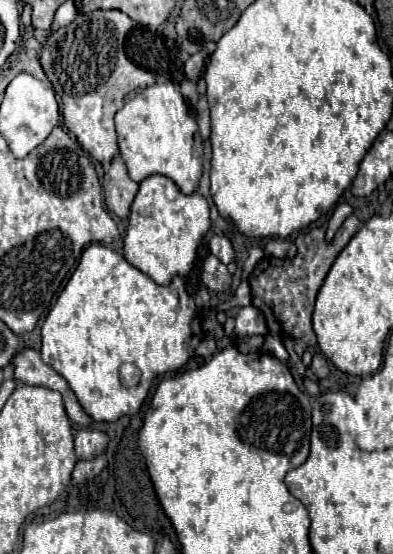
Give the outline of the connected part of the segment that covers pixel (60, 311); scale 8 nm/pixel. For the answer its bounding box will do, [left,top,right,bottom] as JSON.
[41,243,201,421]

